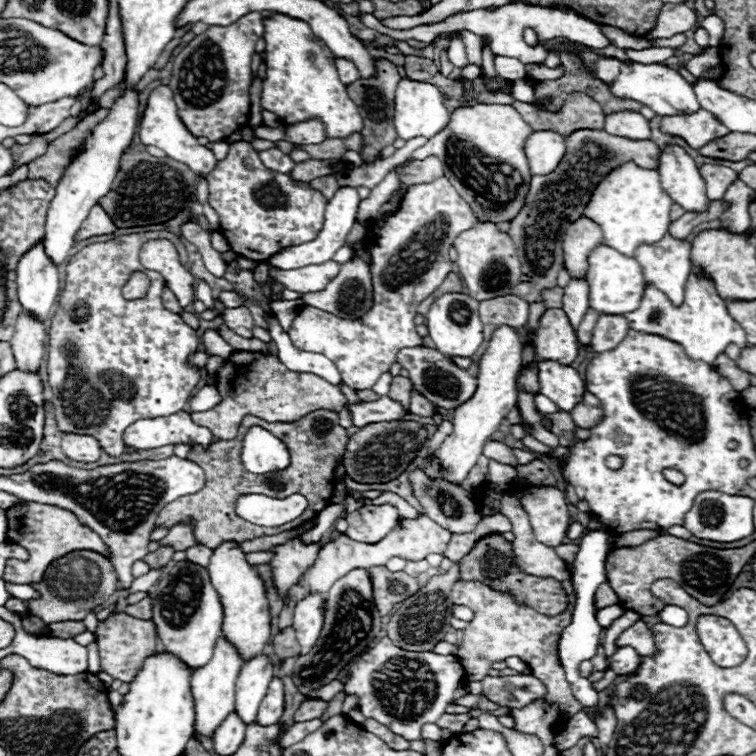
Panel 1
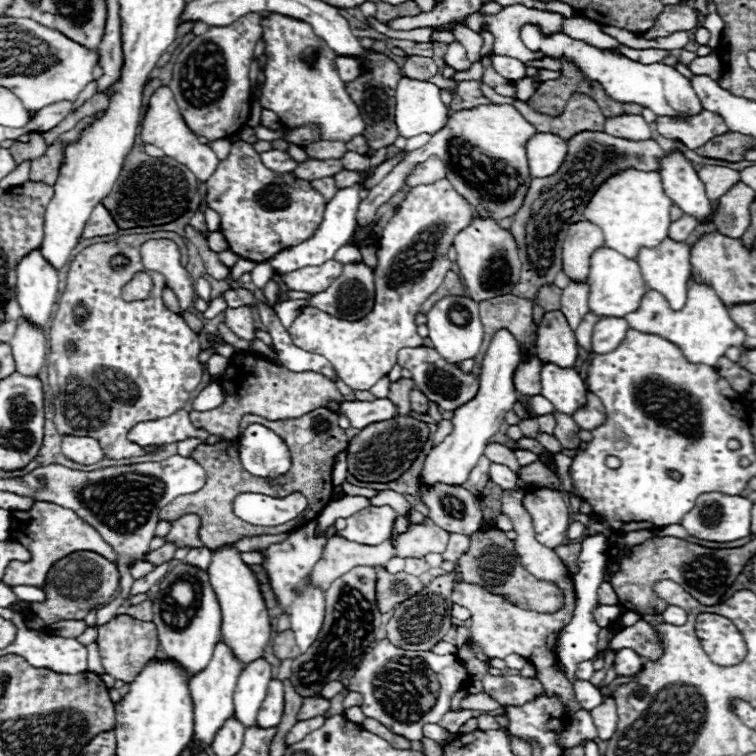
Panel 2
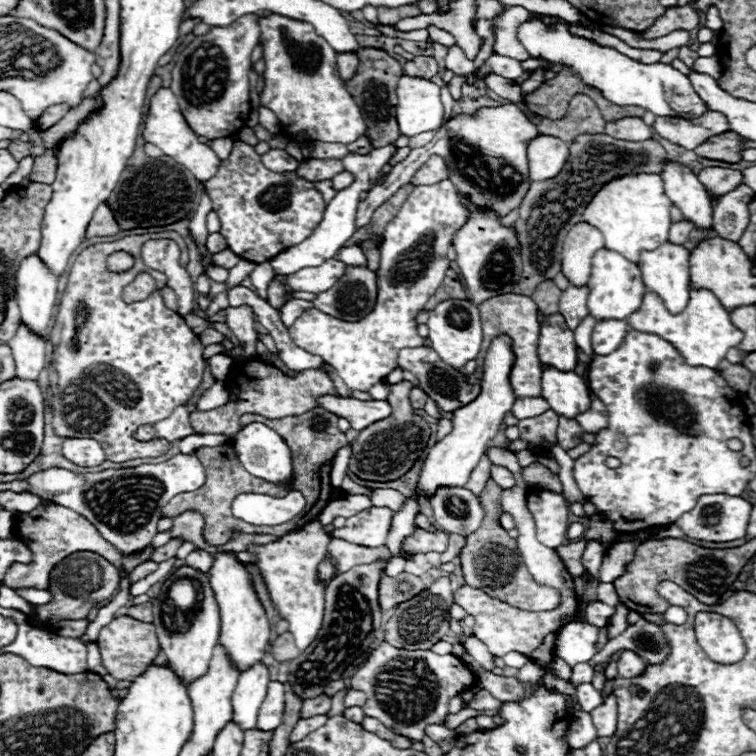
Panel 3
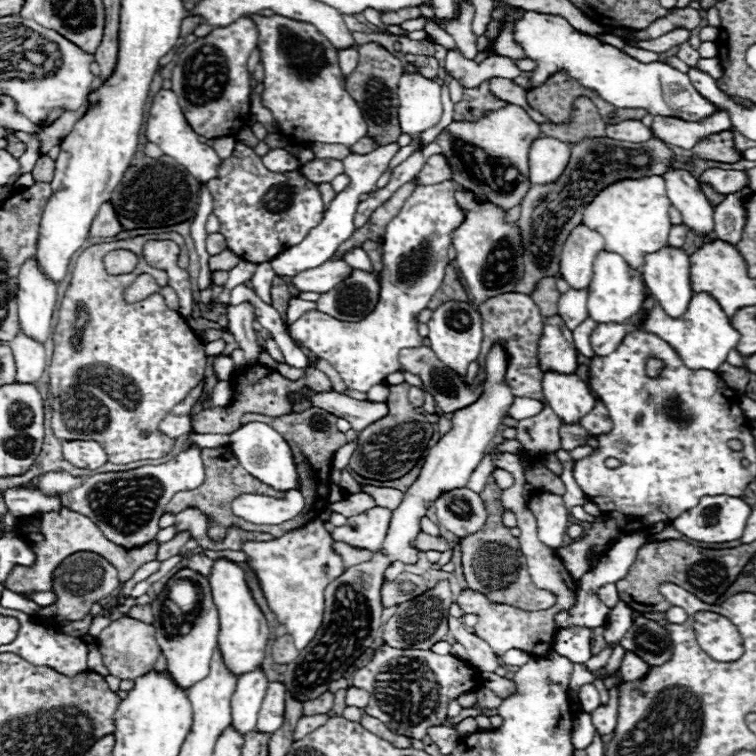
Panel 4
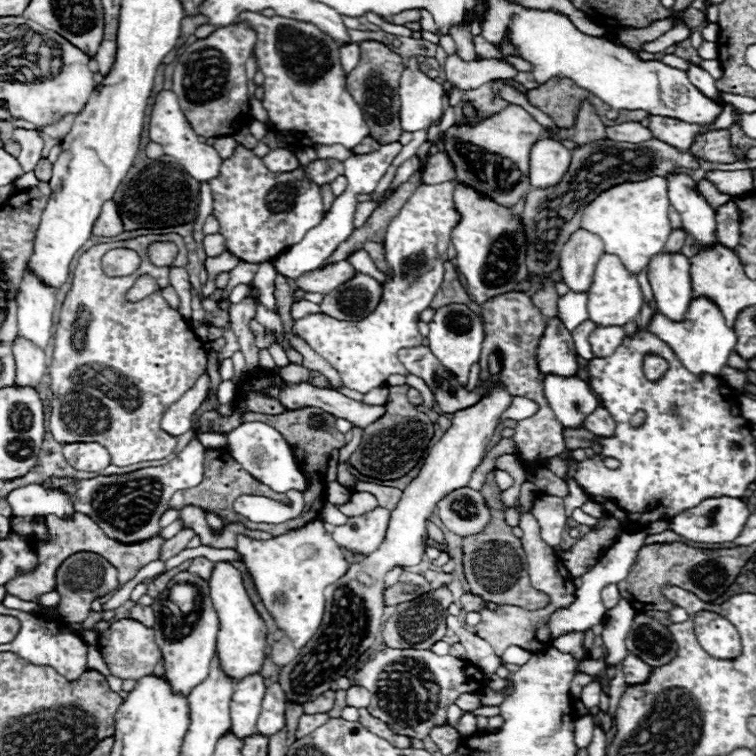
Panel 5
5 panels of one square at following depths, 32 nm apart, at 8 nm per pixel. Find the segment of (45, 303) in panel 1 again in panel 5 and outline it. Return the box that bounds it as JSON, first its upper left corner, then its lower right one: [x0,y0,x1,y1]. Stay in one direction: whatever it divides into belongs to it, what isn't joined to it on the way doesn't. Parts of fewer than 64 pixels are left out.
[16,266,56,350]

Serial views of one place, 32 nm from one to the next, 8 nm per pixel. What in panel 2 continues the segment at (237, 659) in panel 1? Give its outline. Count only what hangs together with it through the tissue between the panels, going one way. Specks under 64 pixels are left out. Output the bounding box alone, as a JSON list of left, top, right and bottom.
[190,640,242,746]

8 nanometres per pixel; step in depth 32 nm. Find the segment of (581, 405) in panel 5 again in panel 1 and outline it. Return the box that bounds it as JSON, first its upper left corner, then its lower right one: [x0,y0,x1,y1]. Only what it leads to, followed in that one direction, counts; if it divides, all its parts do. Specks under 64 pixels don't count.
[538,360,586,412]

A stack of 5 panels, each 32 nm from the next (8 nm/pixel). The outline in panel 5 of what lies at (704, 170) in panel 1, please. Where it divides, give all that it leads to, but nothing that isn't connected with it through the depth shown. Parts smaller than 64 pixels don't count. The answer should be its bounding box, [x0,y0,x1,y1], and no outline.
[704,170,752,196]

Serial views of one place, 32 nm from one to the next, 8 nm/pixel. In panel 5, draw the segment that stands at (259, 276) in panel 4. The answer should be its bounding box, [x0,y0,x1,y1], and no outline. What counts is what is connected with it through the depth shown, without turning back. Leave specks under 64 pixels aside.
[252,262,276,310]

